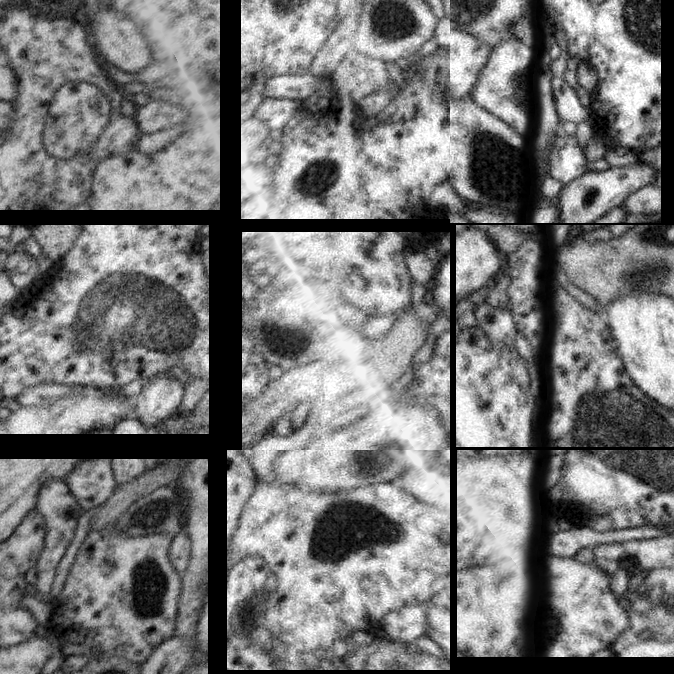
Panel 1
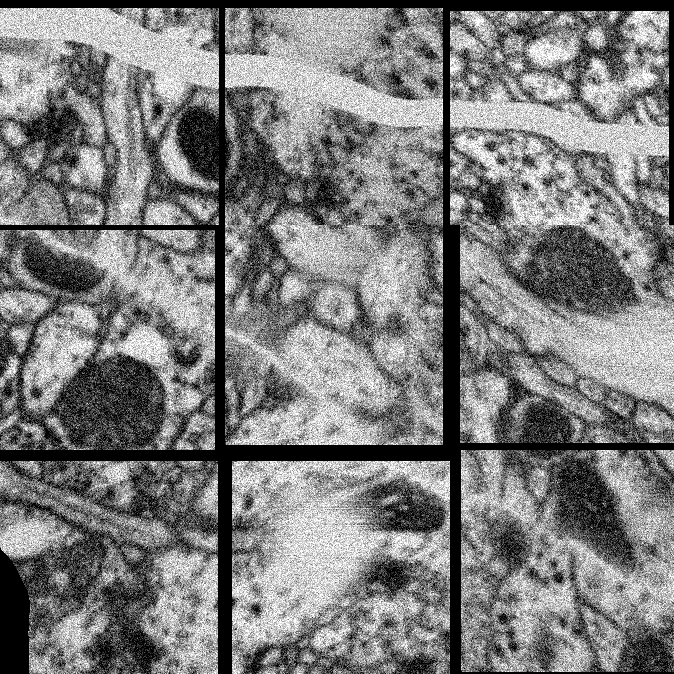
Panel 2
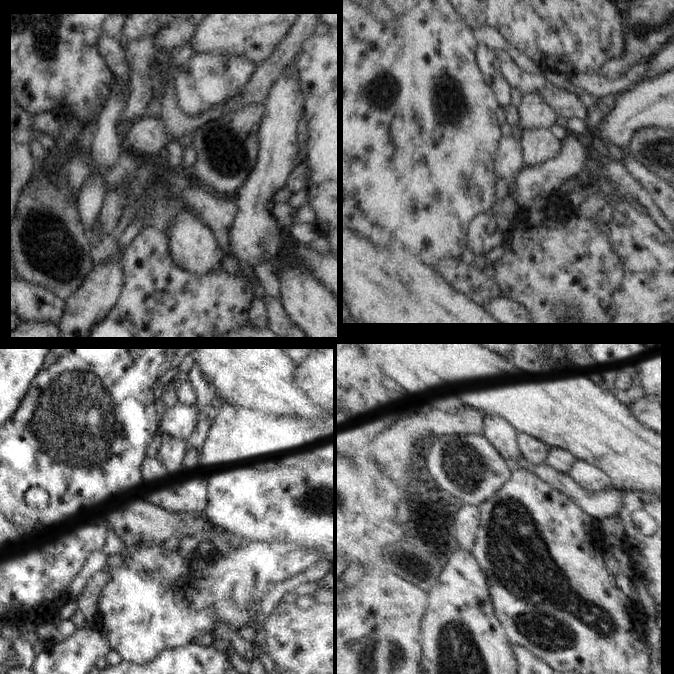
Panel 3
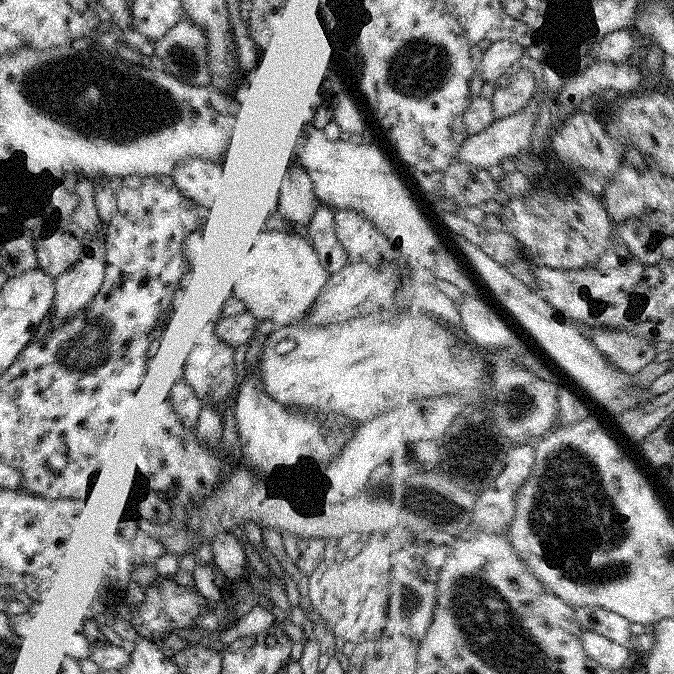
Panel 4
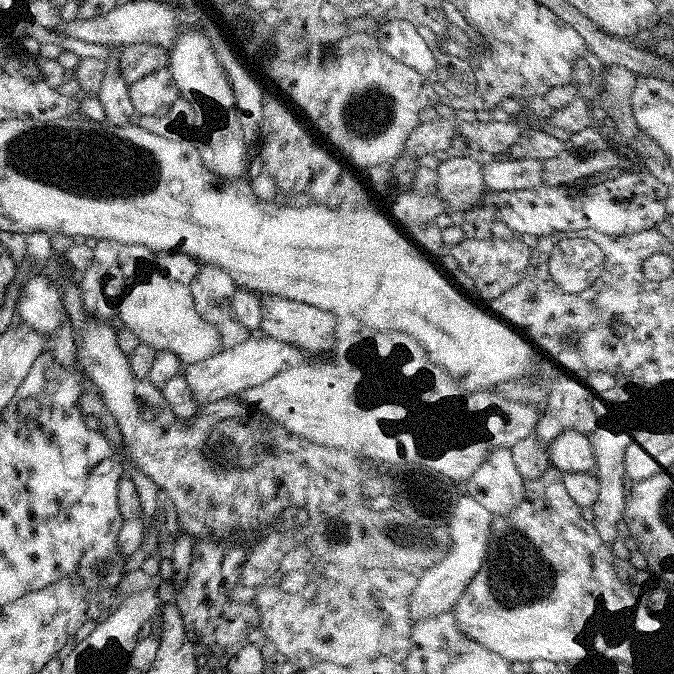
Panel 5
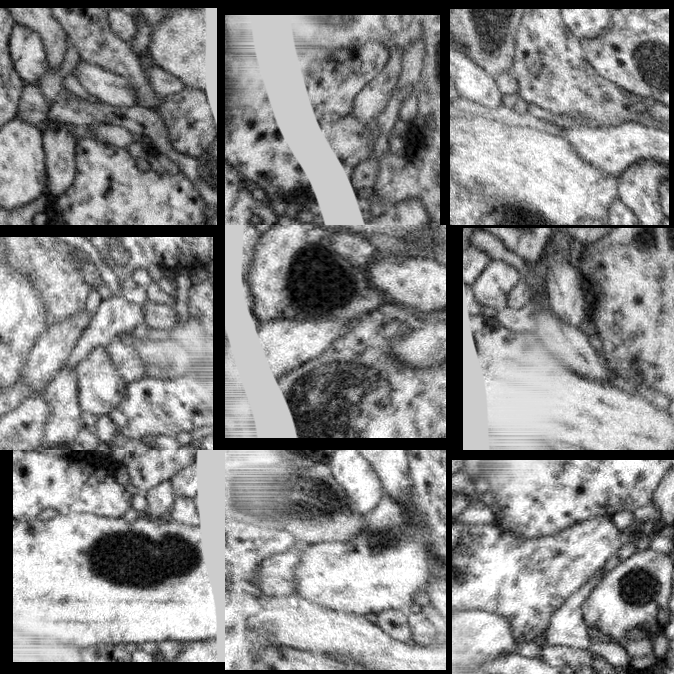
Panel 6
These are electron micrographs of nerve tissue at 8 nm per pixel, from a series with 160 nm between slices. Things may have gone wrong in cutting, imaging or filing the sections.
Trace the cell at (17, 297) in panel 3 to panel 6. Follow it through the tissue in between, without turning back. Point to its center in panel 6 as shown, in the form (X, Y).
(109, 88)

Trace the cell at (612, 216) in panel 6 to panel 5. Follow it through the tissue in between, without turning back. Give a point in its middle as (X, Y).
(532, 458)

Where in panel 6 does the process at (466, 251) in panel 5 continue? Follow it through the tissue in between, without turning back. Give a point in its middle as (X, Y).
(586, 13)

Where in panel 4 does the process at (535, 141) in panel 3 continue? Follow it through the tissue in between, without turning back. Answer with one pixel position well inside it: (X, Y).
(521, 86)

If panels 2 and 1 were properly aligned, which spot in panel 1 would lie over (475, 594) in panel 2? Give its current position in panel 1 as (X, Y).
(281, 645)

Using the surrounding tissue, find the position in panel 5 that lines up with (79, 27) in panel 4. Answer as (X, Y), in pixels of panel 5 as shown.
(65, 108)

